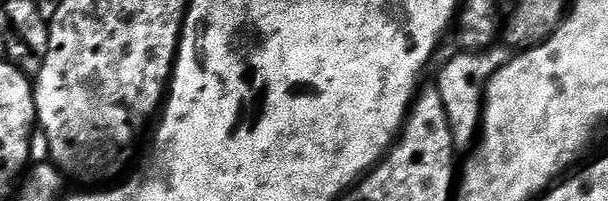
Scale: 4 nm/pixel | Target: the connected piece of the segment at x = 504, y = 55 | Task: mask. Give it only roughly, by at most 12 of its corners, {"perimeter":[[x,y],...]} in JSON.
{"perimeter":[[512,49],[456,51],[437,87],[456,149],[481,132],[487,84]]}

